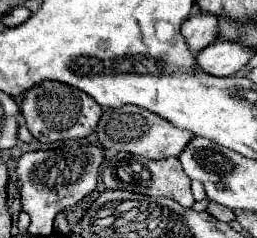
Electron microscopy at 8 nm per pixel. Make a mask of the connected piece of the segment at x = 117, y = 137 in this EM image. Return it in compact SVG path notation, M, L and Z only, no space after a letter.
M123 105L119 109L107 109L103 111L99 125L97 125L99 141L105 149L125 151L133 155L141 155L147 159L165 159L165 157L179 157L183 149L189 145L189 141L195 137L195 133L179 129L171 125L167 119L137 107L137 105Z

